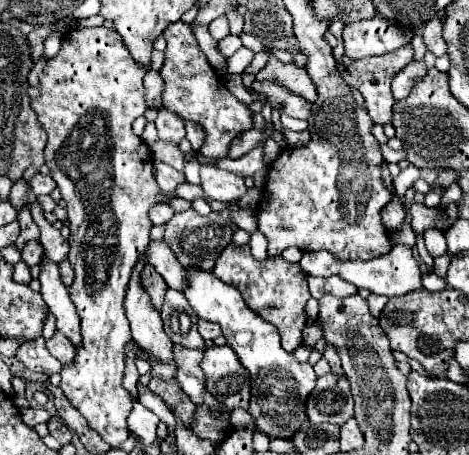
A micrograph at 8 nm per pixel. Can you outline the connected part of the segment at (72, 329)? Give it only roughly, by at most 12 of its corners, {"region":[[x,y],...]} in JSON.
{"region":[[42,258],[42,298],[56,328],[78,348],[80,320],[58,264]]}

